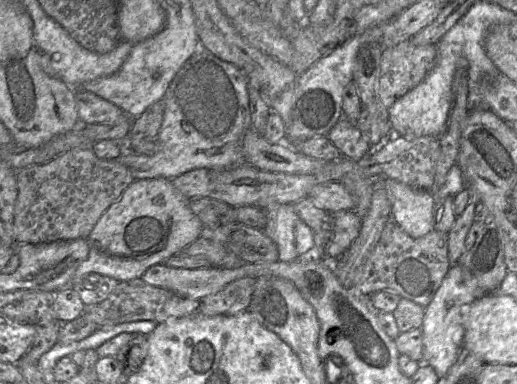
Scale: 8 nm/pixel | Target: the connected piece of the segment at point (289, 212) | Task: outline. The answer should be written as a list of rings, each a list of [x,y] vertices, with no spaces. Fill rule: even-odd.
[[[294,204],[262,207],[266,223],[261,229],[277,245],[279,260],[290,262],[311,254],[315,246],[315,232],[297,215]]]

